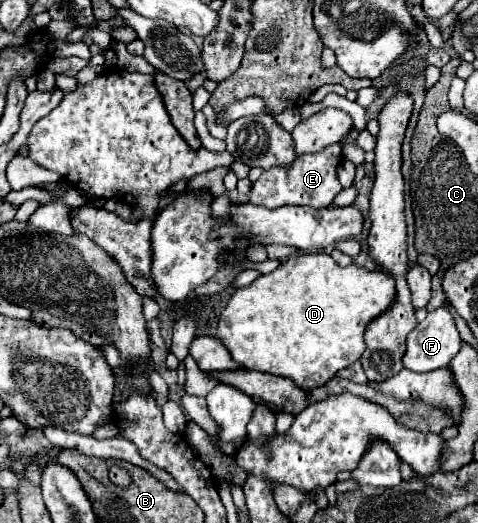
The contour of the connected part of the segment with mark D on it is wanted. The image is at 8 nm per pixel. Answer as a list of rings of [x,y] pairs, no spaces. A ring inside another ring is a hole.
[[[301,254],[297,258],[289,258],[285,262],[281,262],[271,274],[263,274],[259,276],[251,286],[239,288],[227,308],[223,310],[221,318],[219,318],[219,326],[217,326],[217,338],[229,348],[231,356],[235,358],[235,362],[243,364],[247,370],[257,370],[257,372],[267,372],[267,374],[275,374],[275,376],[285,376],[285,378],[293,378],[295,382],[299,382],[299,386],[303,388],[319,388],[323,384],[327,384],[331,378],[335,378],[335,374],[347,366],[351,366],[353,362],[357,362],[361,358],[361,354],[365,352],[365,328],[371,320],[375,320],[377,316],[381,316],[383,312],[387,312],[393,302],[395,302],[395,278],[391,274],[385,274],[385,270],[367,270],[361,268],[357,264],[349,264],[347,268],[341,268],[333,262],[333,258],[329,254]]]

